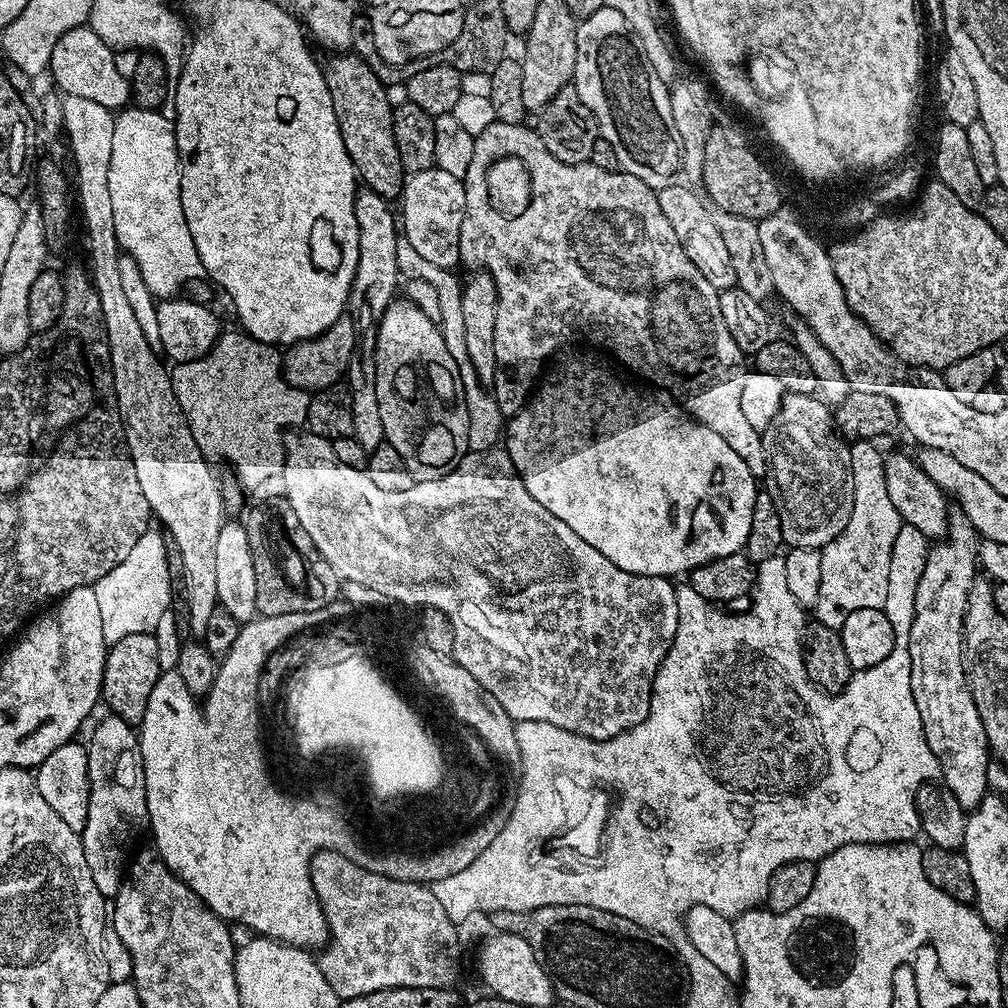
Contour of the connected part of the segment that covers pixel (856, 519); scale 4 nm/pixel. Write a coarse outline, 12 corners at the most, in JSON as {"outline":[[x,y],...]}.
{"outline":[[851,445],[850,522],[821,551],[815,619],[883,608],[902,523],[885,453]]}

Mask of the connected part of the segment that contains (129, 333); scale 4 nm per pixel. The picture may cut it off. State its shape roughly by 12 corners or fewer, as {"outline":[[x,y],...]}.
{"outline":[[63,97],[74,196],[138,486],[188,628],[218,611],[224,496],[128,297],[113,109]]}

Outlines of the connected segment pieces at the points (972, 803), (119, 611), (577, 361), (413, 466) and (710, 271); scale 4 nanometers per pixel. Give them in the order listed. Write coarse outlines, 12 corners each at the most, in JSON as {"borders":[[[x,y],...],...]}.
{"borders":[[[949,511],[908,631],[910,686],[943,787],[990,792],[964,673],[977,530]],[[144,532],[94,585],[105,645],[153,633],[172,604],[170,548]],[[561,351],[506,424],[630,574],[741,551],[758,480],[672,393]],[[393,300],[376,325],[386,443],[417,481],[469,453],[439,323]],[[687,183],[656,197],[686,258],[718,290],[735,288],[734,262],[713,209]]]}

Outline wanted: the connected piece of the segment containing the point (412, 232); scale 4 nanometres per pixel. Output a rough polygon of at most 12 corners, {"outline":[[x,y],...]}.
{"outline":[[435,166],[404,181],[402,234],[433,266],[461,263],[464,181]]}

